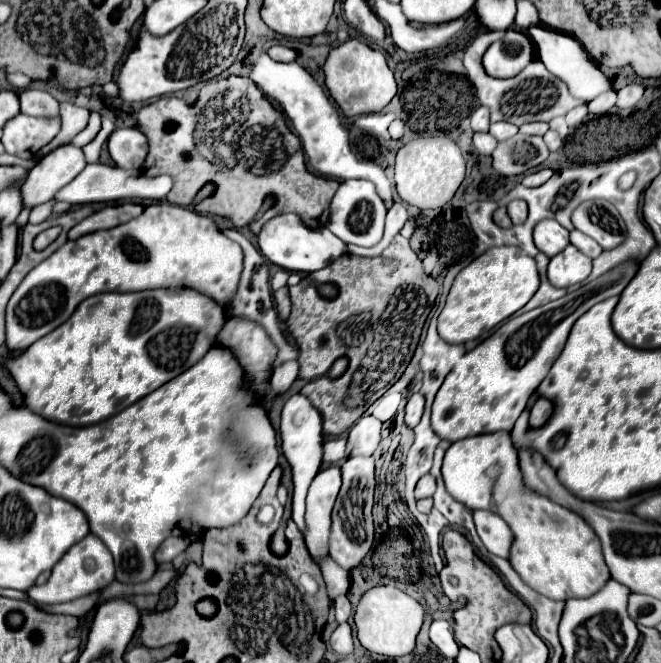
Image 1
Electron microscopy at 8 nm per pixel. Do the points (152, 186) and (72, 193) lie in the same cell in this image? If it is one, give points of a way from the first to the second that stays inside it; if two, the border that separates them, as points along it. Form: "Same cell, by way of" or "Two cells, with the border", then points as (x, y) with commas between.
Same cell, by way of (84, 194)

